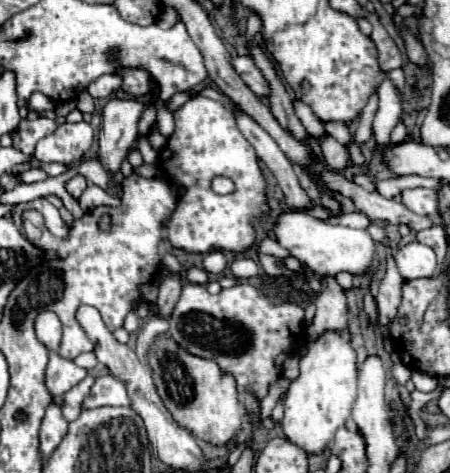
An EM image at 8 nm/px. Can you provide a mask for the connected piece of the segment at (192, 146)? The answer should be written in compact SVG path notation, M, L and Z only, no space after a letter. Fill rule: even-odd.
M202 95L188 99L184 107L174 111L174 121L176 129L158 157L162 175L168 183L184 189L176 199L174 213L164 223L168 241L186 253L250 251L256 243L254 221L270 211L266 179L258 165L254 147L238 131L230 111L220 101ZM216 175L230 177L236 185L236 193L216 195L210 189L210 181Z

